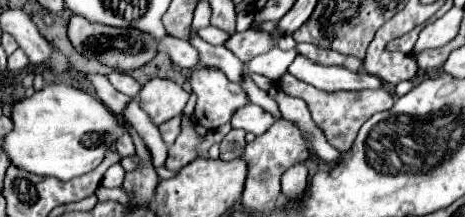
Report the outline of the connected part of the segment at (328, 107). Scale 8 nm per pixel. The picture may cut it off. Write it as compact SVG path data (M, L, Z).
M289 72L283 74L283 84L281 78L277 82L277 86L289 94L289 96L297 96L301 100L307 102L309 112L313 122L325 132L327 140L331 146L335 146L339 152L349 150L349 146L353 144L353 138L357 136L357 130L367 122L367 118L371 118L373 114L381 112L381 110L389 110L393 106L393 96L389 90L361 90L361 92L325 92L319 90L315 86L309 86L301 80L297 80L295 76L291 76Z

